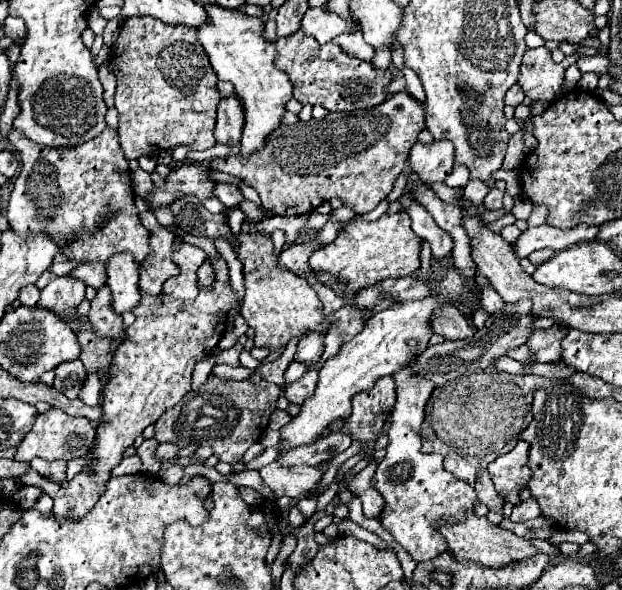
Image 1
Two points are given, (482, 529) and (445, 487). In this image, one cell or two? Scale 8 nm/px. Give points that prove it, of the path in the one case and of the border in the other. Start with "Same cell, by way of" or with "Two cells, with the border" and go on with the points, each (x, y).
Two cells, with the border (447, 550), (446, 540), (439, 531), (436, 531), (435, 526), (448, 521), (460, 522), (469, 510), (473, 510)

